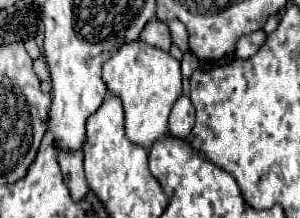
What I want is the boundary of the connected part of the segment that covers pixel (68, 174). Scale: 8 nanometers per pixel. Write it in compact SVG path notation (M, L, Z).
M57 145L55 149L57 149L57 155L59 155L59 167L61 167L63 179L69 187L69 191L71 191L71 197L75 201L85 199L89 187L87 187L87 181L85 181L85 175L83 175L83 151L81 149L67 151L61 145Z

